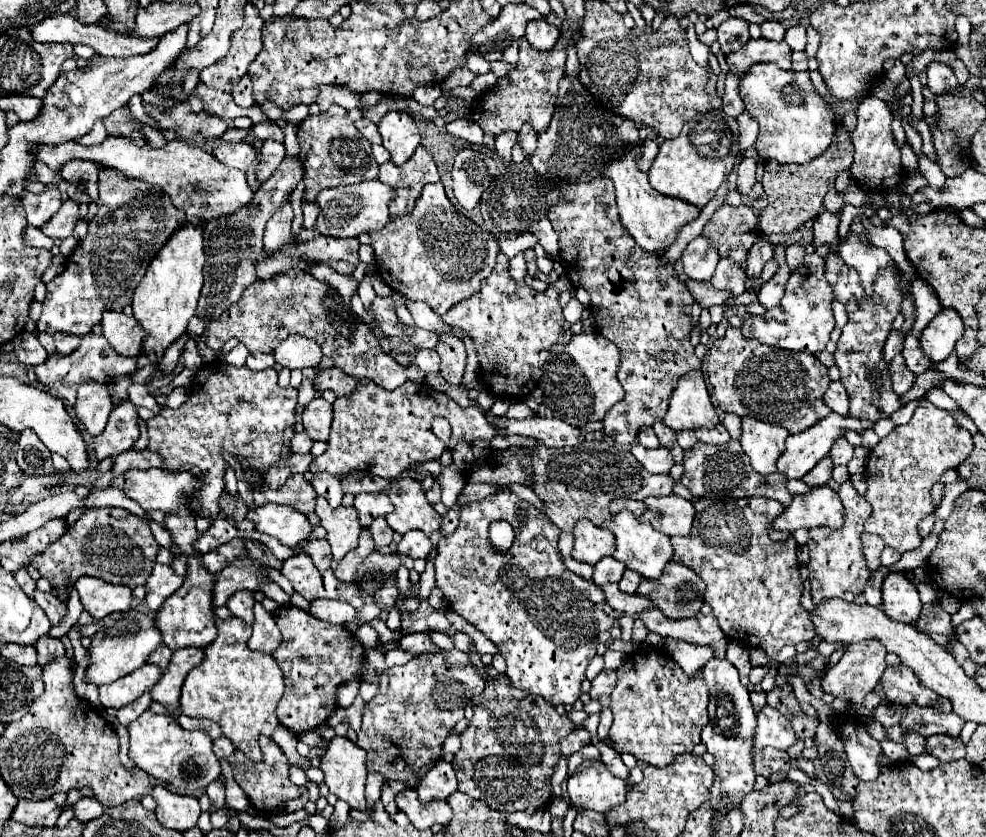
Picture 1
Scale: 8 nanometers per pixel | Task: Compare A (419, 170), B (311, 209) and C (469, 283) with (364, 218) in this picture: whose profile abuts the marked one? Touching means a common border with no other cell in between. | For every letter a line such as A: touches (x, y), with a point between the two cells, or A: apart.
A: touches (390, 195)
B: touches (318, 214)
C: touches (382, 227)

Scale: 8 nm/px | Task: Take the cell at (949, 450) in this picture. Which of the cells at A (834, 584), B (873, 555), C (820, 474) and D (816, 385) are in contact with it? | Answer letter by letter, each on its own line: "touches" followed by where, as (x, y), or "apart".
A: touches (870, 513)
B: touches (878, 536)
C: apart
D: apart

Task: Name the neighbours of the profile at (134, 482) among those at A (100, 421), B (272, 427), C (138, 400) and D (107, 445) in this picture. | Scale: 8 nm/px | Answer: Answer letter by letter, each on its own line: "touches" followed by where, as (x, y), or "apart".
A: apart
B: touches (193, 475)
C: apart
D: apart

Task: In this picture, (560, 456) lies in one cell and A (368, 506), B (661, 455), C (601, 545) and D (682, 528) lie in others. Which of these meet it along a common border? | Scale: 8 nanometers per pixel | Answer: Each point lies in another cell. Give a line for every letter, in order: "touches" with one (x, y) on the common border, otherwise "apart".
A: apart
B: touches (641, 464)
C: touches (583, 519)
D: touches (657, 496)

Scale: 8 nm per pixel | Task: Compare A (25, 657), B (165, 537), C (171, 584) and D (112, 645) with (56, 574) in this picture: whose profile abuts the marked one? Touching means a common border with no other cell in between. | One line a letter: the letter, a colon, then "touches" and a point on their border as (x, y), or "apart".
A: apart
B: touches (154, 535)
C: touches (149, 574)
D: apart

